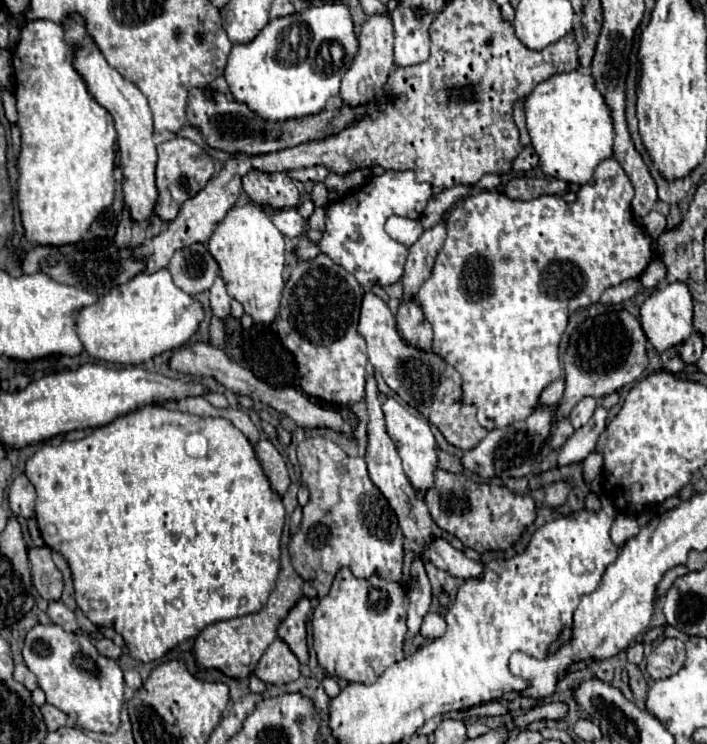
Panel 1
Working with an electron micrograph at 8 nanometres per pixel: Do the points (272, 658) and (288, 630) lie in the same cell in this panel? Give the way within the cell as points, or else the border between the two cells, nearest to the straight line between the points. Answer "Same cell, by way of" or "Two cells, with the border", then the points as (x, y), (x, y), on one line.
Two cells, with the border (277, 637), (280, 638), (280, 640), (283, 640), (288, 645), (288, 648), (292, 650), (294, 656), (298, 658), (301, 665)

